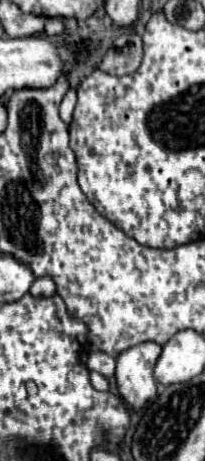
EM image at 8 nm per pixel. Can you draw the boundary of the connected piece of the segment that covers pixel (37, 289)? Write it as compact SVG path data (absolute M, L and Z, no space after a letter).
M37 277L29 289L35 297L51 297L55 293L55 283L51 277Z

